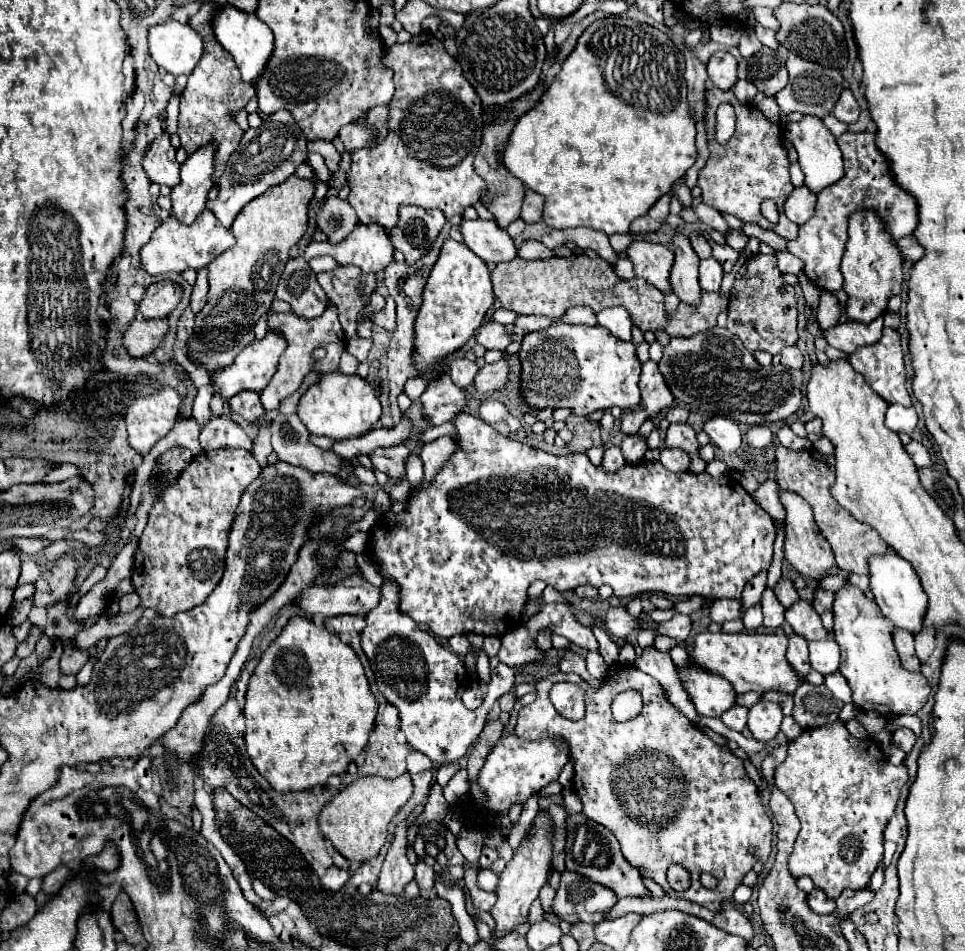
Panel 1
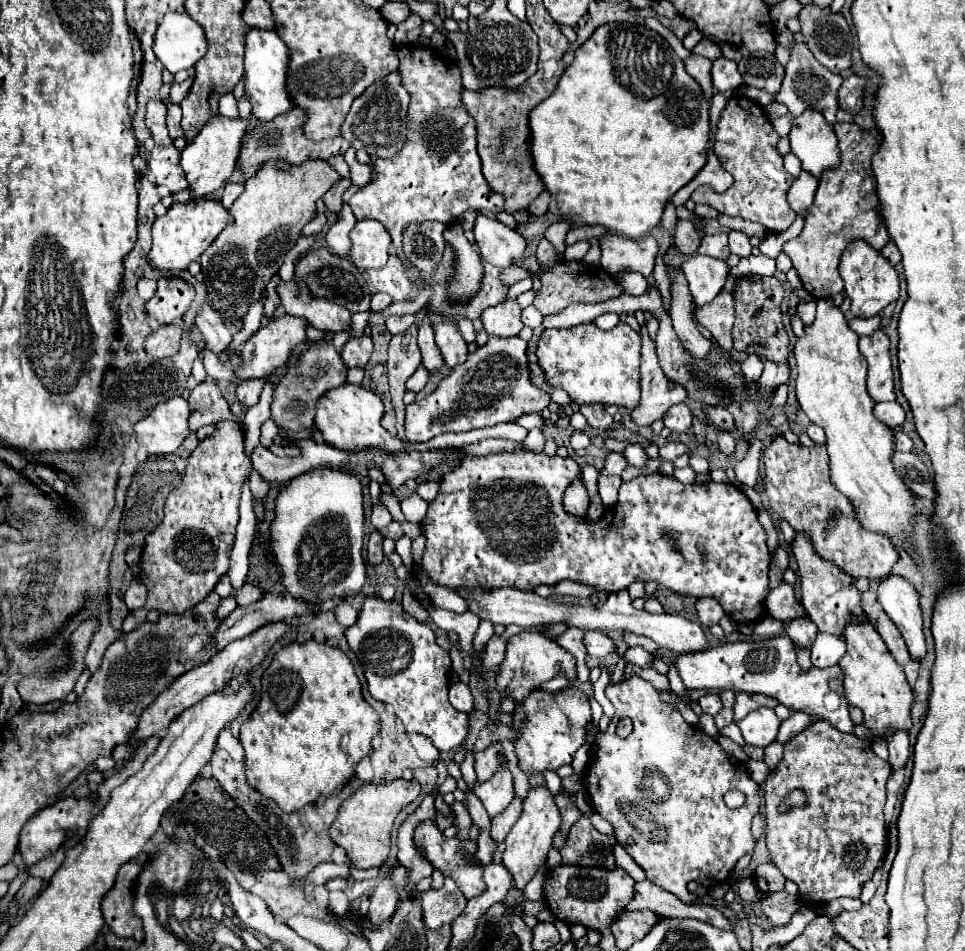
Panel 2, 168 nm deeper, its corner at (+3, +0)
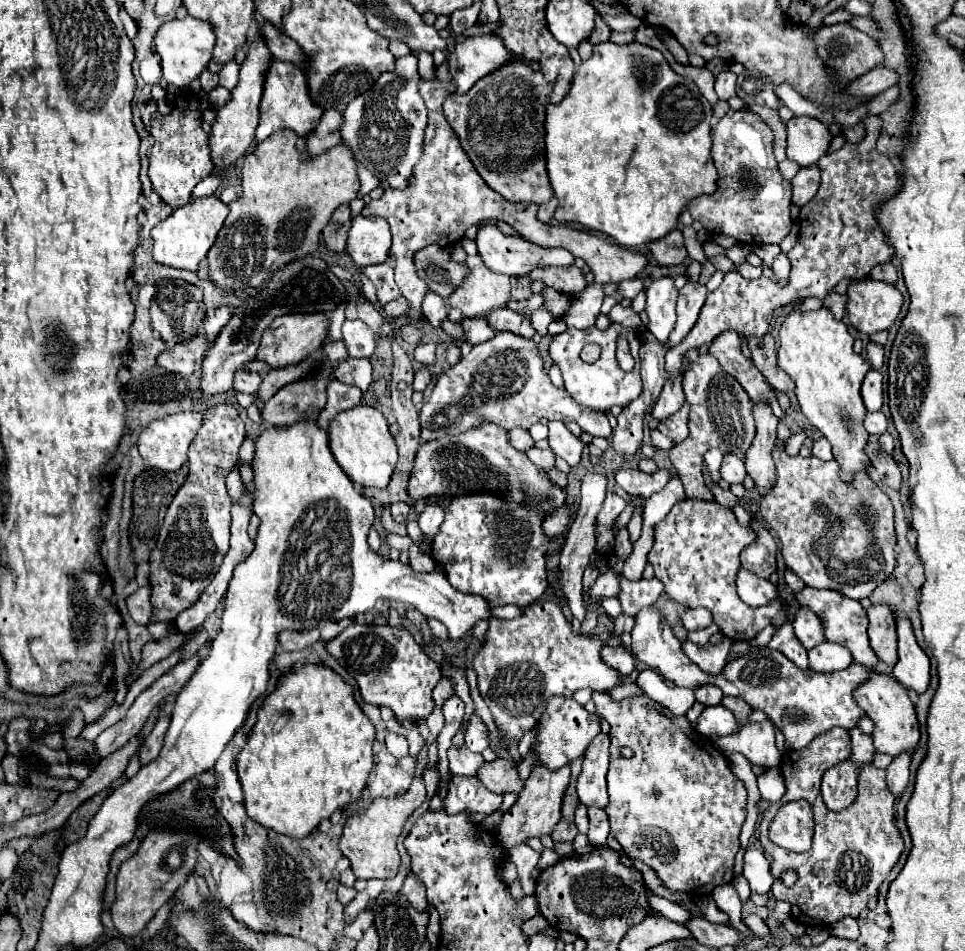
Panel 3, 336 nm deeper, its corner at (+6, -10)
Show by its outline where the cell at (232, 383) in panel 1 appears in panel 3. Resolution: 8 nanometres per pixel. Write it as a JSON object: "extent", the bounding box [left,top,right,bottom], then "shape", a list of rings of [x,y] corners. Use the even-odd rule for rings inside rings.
{"extent":[256,313,328,369],"shape":[[[306,313],[306,315],[282,315],[272,321],[272,325],[264,331],[256,361],[266,363],[270,369],[278,367],[288,367],[288,365],[298,365],[300,361],[306,361],[314,357],[326,337],[328,331],[328,319],[324,313]]]}

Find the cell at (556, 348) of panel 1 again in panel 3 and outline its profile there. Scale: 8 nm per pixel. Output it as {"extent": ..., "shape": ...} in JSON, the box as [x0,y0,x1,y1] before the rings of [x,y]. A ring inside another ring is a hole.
{"extent":[550,323,642,411],"shape":[[[612,323],[606,331],[598,331],[596,327],[588,327],[588,329],[574,329],[574,327],[568,327],[564,333],[556,335],[550,343],[550,357],[552,361],[560,367],[560,373],[564,377],[564,385],[570,393],[570,397],[584,405],[584,407],[592,407],[592,409],[598,409],[598,411],[610,411],[610,407],[614,405],[620,405],[620,407],[626,407],[630,405],[636,397],[640,397],[642,393],[642,381],[640,381],[640,359],[638,359],[638,349],[640,349],[640,339],[638,339],[638,333],[636,331],[630,331],[630,329],[624,329],[616,323]],[[618,335],[626,335],[628,337],[628,343],[632,343],[632,357],[636,359],[636,367],[634,371],[626,373],[618,367],[616,363],[616,337]],[[588,343],[596,343],[600,345],[602,349],[602,355],[598,361],[594,363],[584,363],[580,359],[580,351],[584,349],[584,345]]]}

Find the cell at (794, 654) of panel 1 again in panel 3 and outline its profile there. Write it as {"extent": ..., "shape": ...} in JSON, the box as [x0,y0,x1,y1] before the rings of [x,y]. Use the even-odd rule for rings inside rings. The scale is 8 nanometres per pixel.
{"extent":[792,609,824,649],"shape":[[[800,609],[796,613],[792,627],[804,649],[812,649],[824,641],[824,629],[820,621],[812,613],[808,613],[808,609]]]}

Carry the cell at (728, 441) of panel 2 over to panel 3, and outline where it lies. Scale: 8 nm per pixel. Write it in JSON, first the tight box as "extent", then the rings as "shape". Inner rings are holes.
{"extent":[720,455,746,483],"shape":[[[724,455],[722,465],[720,465],[720,477],[728,483],[742,483],[746,477],[746,467],[744,461],[738,455]]]}

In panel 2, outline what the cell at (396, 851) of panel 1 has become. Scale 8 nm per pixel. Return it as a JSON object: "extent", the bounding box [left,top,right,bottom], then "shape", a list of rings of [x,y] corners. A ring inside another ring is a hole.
{"extent":[369,875,399,927],"shape":[[[389,875],[381,877],[381,881],[377,883],[377,887],[373,889],[373,895],[371,895],[371,905],[369,905],[369,923],[373,927],[381,927],[395,911],[395,905],[397,905],[397,899],[399,899],[399,893],[395,891],[393,883],[389,881]]]}

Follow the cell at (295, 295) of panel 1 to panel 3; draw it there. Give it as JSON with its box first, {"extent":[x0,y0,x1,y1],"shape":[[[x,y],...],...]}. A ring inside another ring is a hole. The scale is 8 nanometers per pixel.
{"extent":[342,319,376,357],"shape":[[[360,319],[344,321],[342,335],[344,335],[342,341],[344,341],[350,357],[370,357],[374,353],[376,333]]]}

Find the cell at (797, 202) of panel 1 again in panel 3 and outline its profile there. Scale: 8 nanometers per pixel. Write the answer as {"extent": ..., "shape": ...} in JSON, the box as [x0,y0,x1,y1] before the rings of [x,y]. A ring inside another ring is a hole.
{"extent":[792,165,820,207],"shape":[[[816,165],[800,169],[796,173],[796,177],[792,179],[792,187],[794,187],[792,205],[796,205],[796,207],[806,205],[816,195],[818,185],[820,185],[820,171]]]}

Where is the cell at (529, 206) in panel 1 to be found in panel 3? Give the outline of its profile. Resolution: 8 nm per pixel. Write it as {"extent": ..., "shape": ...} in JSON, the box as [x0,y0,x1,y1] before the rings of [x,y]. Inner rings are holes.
{"extent":[538,197,558,223],"shape":[[[552,197],[550,201],[538,205],[538,219],[540,219],[542,223],[550,223],[552,217],[554,217],[554,209],[556,209],[556,205],[558,205],[556,197]]]}

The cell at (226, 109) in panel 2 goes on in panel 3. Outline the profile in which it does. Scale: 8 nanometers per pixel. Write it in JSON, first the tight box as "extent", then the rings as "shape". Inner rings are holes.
{"extent":[219,61,239,91],"shape":[[[231,61],[227,63],[220,73],[219,76],[219,85],[222,85],[229,91],[235,88],[238,83],[238,75],[239,75],[239,66],[235,61]]]}

